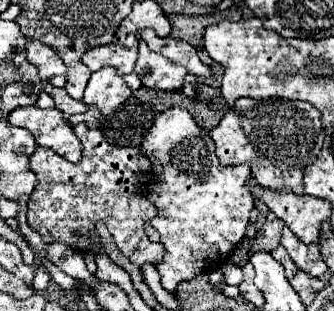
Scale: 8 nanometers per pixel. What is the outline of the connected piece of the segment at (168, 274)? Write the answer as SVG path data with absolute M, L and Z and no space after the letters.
M167 108L153 122L143 144L143 154L157 162L161 176L151 180L149 198L159 208L151 226L161 234L165 258L157 266L163 288L175 292L181 280L189 280L197 272L215 270L227 262L231 250L245 236L249 214L253 210L253 194L247 188L251 166L223 166L215 156L215 144L185 108Z

